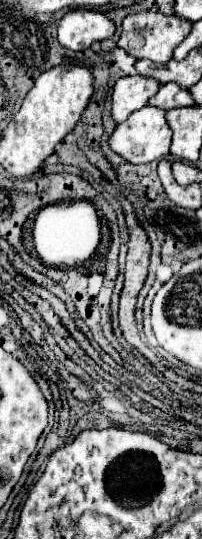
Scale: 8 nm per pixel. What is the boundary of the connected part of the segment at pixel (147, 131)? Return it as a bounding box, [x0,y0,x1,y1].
[108,106,172,164]

